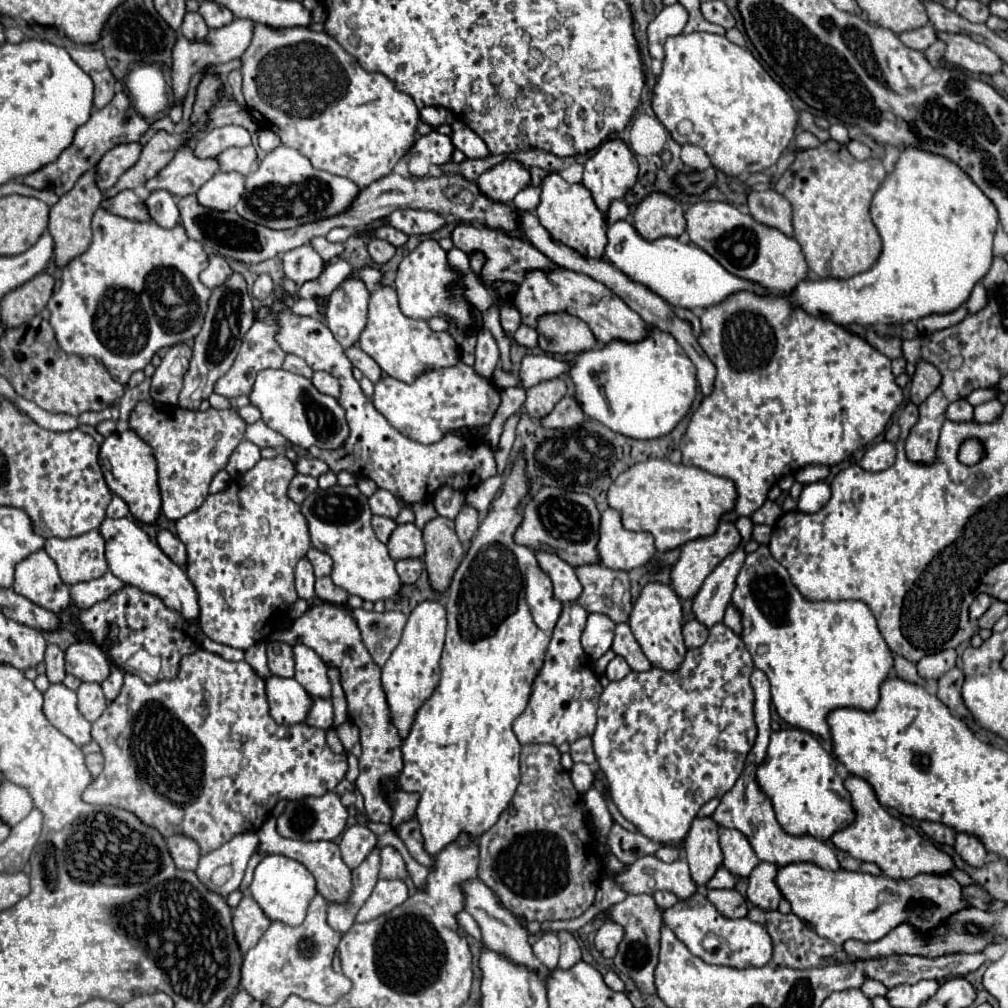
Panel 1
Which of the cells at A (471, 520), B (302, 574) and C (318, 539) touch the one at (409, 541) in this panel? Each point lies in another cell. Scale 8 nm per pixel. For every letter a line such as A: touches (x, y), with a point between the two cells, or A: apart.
A: apart
B: apart
C: touches (389, 553)

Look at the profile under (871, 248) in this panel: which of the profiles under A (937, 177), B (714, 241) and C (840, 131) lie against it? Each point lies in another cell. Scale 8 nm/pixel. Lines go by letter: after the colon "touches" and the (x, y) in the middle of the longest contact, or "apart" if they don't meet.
A: touches (877, 232)
B: touches (802, 250)
C: touches (838, 142)

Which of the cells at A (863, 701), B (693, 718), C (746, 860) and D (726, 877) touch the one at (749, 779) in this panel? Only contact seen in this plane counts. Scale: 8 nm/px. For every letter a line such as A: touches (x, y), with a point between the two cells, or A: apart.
A: touches (768, 681)
B: touches (756, 732)
C: touches (746, 837)
D: apart

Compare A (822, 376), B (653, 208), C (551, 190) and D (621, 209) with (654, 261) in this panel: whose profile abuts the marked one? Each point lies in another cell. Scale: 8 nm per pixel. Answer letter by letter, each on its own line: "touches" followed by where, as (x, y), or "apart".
A: touches (735, 292)
B: touches (646, 238)
C: touches (607, 241)
D: touches (618, 220)

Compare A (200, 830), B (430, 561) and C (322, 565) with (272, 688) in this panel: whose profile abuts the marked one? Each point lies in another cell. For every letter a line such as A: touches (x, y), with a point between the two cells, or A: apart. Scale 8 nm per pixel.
A: touches (272, 716)
B: apart
C: apart

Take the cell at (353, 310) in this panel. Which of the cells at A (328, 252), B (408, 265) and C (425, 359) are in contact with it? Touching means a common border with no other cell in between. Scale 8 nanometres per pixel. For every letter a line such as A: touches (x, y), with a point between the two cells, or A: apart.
A: apart
B: apart
C: touches (366, 317)

